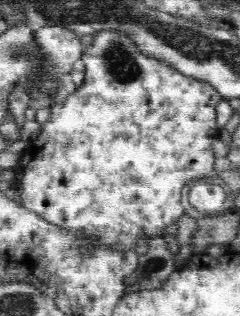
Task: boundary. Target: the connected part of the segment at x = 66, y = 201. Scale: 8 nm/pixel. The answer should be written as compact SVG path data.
M105 29L93 34L93 43L83 51L85 75L82 85L72 94L65 94L51 109L51 118L40 127L40 133L35 141L27 144L21 153L16 169L17 198L23 207L39 214L49 223L57 224L71 232L81 232L93 238L93 242L105 244L113 250L135 249L139 241L148 243L151 237L161 236L166 225L177 225L177 220L185 214L181 206L180 191L185 184L193 178L203 178L213 169L213 150L210 149L213 141L219 137L216 122L216 107L222 95L208 83L199 81L194 77L187 77L173 69L168 63L160 59L147 57L137 49L136 43L120 31Z

